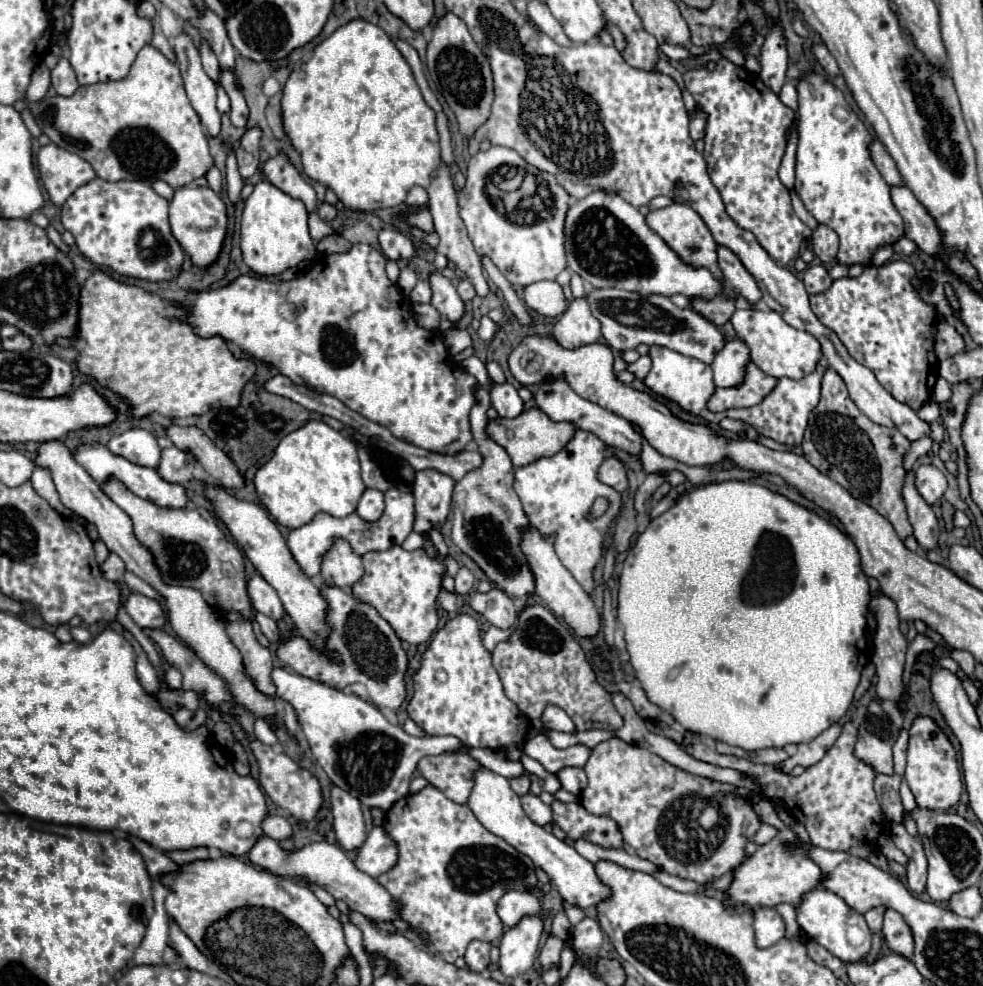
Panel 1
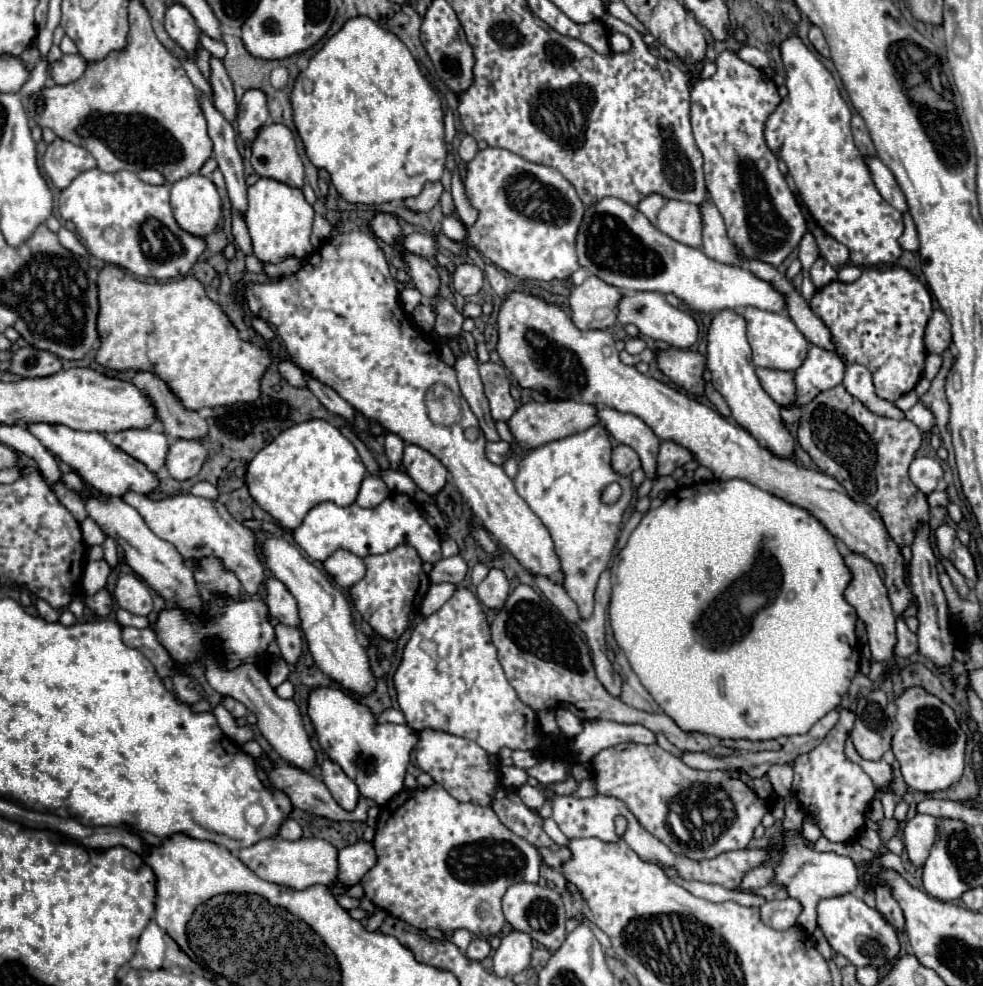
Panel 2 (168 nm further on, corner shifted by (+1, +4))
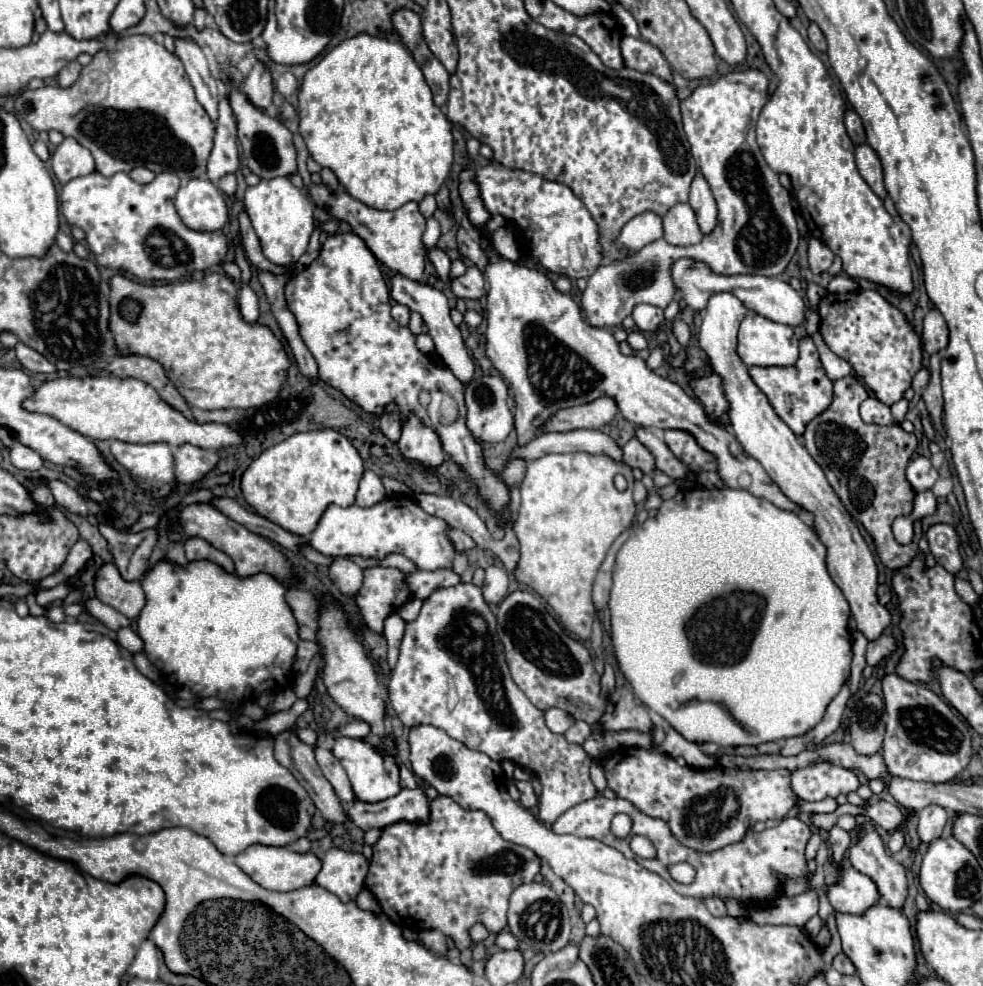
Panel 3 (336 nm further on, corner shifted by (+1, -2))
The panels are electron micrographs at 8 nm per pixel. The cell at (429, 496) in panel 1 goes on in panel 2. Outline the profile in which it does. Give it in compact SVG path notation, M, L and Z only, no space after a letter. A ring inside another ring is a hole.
M407 444L403 450L403 466L415 484L435 496L447 482L447 468L425 448Z

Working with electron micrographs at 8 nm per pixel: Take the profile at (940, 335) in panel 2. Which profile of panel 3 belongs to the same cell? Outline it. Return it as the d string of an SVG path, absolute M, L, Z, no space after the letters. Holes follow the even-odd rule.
M929 310L929 314L923 320L923 332L921 332L923 348L927 354L937 354L949 344L949 328L939 310Z

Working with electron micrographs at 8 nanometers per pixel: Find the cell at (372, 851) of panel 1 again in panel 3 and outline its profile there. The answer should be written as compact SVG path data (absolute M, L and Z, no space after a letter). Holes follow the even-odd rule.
M331 848L323 858L323 868L315 882L325 890L339 896L341 902L351 902L363 890L363 880L369 870L369 862L363 854Z

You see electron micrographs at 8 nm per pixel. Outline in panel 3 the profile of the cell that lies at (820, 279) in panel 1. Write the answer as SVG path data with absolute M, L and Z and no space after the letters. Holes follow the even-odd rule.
M817 238L809 240L809 268L815 276L821 276L823 272L829 270L835 254Z

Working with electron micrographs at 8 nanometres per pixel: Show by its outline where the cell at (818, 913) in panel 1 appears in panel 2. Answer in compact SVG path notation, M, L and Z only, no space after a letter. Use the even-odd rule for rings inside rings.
M851 892L839 898L825 898L817 904L817 924L823 928L825 938L829 940L835 952L843 954L857 968L863 968L863 966L881 968L885 964L895 962L901 950L897 930L875 908L869 908L857 896L861 894Z

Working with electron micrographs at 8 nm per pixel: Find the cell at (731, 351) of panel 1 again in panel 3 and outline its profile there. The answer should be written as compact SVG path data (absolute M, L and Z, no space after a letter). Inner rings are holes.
M713 294L699 332L699 346L707 354L709 364L715 374L723 380L725 400L729 404L729 420L737 440L743 450L761 462L771 480L783 490L787 498L803 506L803 510L811 512L815 518L815 532L819 540L827 546L827 570L833 582L839 586L843 596L851 606L851 614L857 622L857 630L865 634L867 640L877 640L889 626L891 614L885 606L879 604L877 598L877 564L875 558L847 514L845 506L829 486L823 468L809 456L807 448L797 440L793 430L775 414L767 396L755 386L749 376L749 368L737 354L737 332L741 320L747 316L747 308L733 294Z

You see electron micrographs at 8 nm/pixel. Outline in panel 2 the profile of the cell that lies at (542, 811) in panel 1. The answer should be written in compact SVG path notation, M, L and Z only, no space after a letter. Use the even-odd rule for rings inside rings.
M531 784L521 786L521 788L517 790L517 794L519 794L519 798L523 800L523 804L525 804L527 808L531 808L531 810L539 810L539 808L543 806L543 802L545 802L541 790L535 788L535 786L531 786Z

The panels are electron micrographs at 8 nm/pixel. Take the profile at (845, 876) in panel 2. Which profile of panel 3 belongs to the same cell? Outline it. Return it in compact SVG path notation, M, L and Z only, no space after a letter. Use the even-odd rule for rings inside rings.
M843 866L843 874L831 886L827 886L827 898L837 912L863 914L879 900L877 886L865 874L859 874L853 866Z

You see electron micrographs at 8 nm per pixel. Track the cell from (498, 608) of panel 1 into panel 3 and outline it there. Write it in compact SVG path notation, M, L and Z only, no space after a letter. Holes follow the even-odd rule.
M489 566L485 570L485 584L483 584L483 598L489 604L499 604L507 596L509 590L509 578L505 568L501 566Z

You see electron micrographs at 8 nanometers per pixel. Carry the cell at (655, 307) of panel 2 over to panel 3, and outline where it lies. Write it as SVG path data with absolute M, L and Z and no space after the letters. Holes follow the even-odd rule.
M637 304L633 308L633 320L641 332L657 332L665 330L665 316L663 310L651 304Z

